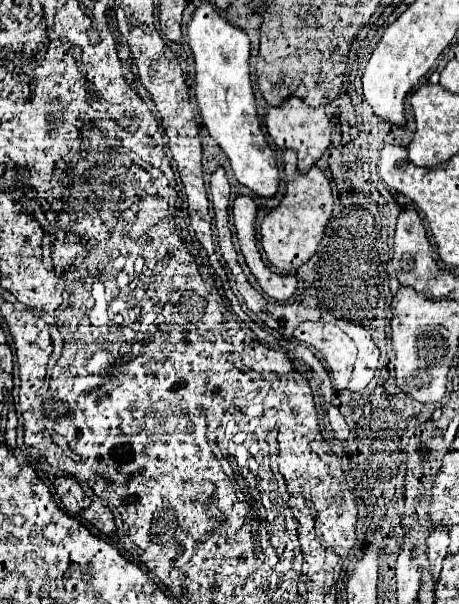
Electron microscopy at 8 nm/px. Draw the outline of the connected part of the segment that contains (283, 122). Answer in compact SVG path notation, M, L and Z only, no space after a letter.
M290 97L286 101L282 101L282 105L266 107L266 115L264 115L264 123L266 129L270 133L270 137L274 139L274 143L280 149L294 149L298 155L298 171L306 173L306 169L310 169L316 159L322 157L322 153L326 151L326 147L330 145L330 121L328 115L324 113L324 107L310 107L304 101L300 101L298 97Z

